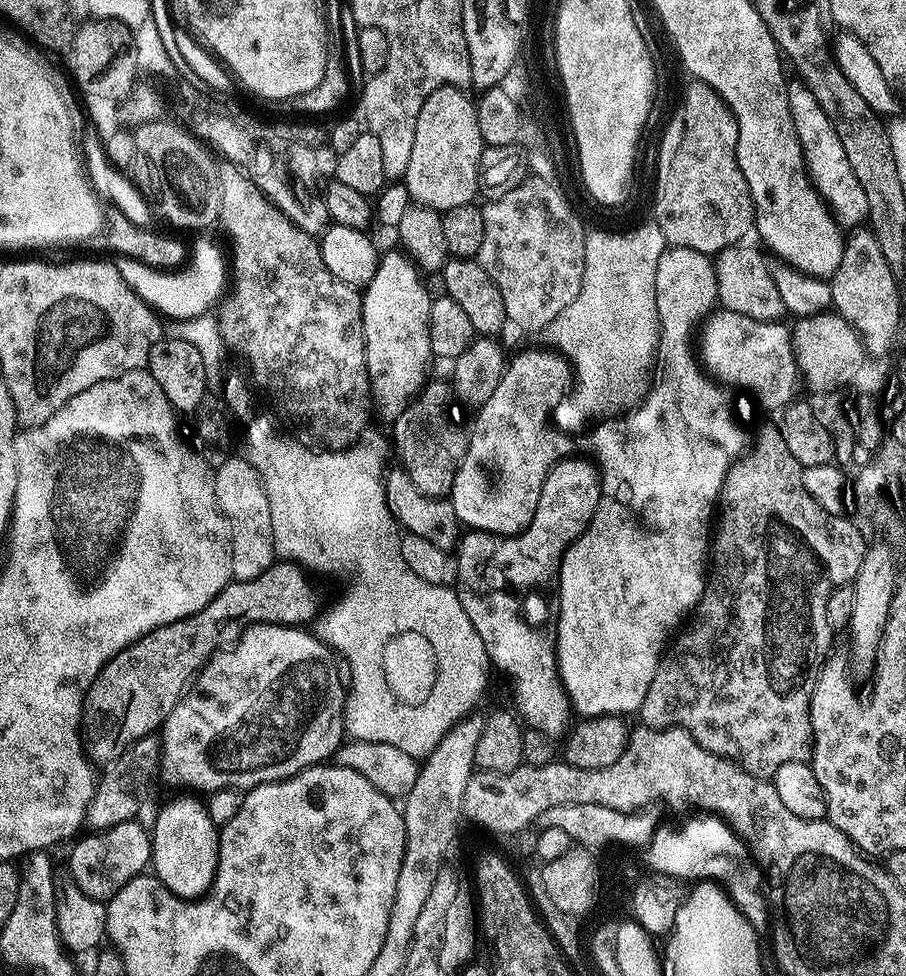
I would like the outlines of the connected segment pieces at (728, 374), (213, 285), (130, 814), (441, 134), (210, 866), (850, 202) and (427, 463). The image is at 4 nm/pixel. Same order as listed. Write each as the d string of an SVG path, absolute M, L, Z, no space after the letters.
M727 310L717 311L707 324L709 328L704 334L702 360L719 381L756 392L757 402L768 412L779 413L797 399L796 387L802 384L802 373L796 363L789 325L746 318Z
M200 234L194 244L191 243L190 255L185 268L175 271L159 271L152 269L148 265L128 256L119 255L115 259L115 266L122 280L126 282L129 288L135 292L149 308L163 317L170 317L174 322L194 320L196 317L207 315L225 295L228 286L228 262L224 253L218 248L217 244L208 236Z
M159 735L143 736L129 745L119 758L107 765L96 785L96 792L88 807L87 823L91 829L100 831L119 822L135 819L150 790L150 786L159 775L163 757L163 743Z
M443 84L438 90L434 90L434 94L430 94L430 98L426 98L426 102L422 106L422 114L418 114L418 126L414 134L414 150L410 150L410 166L406 166L402 183L408 187L411 199L418 204L425 204L428 208L434 208L437 212L443 214L450 211L454 206L462 206L463 204L473 203L477 199L480 191L480 159L486 147L482 138L482 130L478 130L478 114L476 113L476 100L468 97L469 93L462 88L451 88L449 84Z
M176 796L166 801L156 816L156 825L150 828L151 871L175 896L184 900L197 899L211 887L220 849L218 825L210 818L207 803L192 796Z
M792 78L788 81L788 97L790 114L794 118L794 128L804 151L804 161L808 166L808 176L811 177L812 184L828 204L828 209L836 217L836 223L841 229L852 230L863 225L868 218L866 194L858 183L850 161L846 159L846 150L838 139L834 126L830 126L830 118L826 118L826 113L818 104L818 98L814 98L814 90L810 90L810 86L803 80Z
M429 379L424 387L408 401L408 405L400 411L399 416L395 417L396 424L390 431L390 440L394 445L394 452L400 455L399 463L405 472L410 474L410 478L418 490L422 490L427 496L447 497L454 486L454 478L462 466L462 458L466 458L468 449L469 433L452 417L452 402L454 403L454 388L447 379Z

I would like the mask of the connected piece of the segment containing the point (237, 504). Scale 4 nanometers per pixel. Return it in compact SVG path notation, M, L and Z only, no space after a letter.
M229 455L221 468L214 472L214 479L220 508L224 511L228 525L232 527L232 549L230 550L232 577L235 580L249 581L264 573L277 559L274 546L274 522L270 522L270 498L266 496L264 483L258 470L243 455Z

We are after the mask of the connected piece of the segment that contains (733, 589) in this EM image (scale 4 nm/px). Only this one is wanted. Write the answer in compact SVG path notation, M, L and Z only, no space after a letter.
M775 423L768 424L761 430L756 436L756 442L760 446L756 456L746 464L739 463L728 473L728 483L722 493L722 507L718 512L718 523L710 540L710 571L706 576L704 592L700 595L700 601L696 603L694 615L691 617L692 625L690 620L665 651L650 682L650 690L646 690L646 698L640 707L638 719L645 728L684 728L706 750L733 760L752 776L770 778L781 766L786 766L786 762L808 762L812 759L812 723L808 711L820 667L824 665L830 652L828 647L834 639L832 627L826 622L826 598L830 598L834 589L855 581L858 566L862 566L866 540L860 537L861 529L849 517L849 521L847 520L847 515L835 516L822 510L822 506L818 506L818 502L814 502L814 498L806 494L806 486L802 486L804 467L800 465L798 458L794 458L794 454L790 454L790 449L786 447Z

